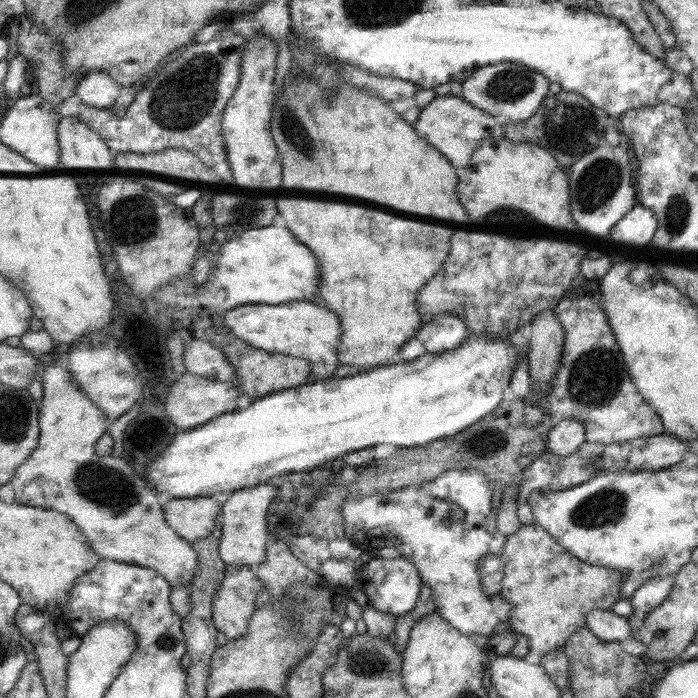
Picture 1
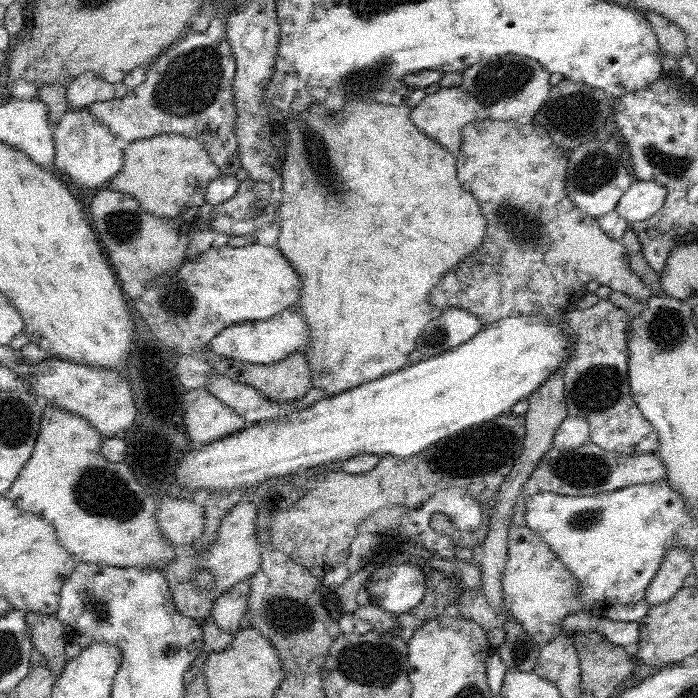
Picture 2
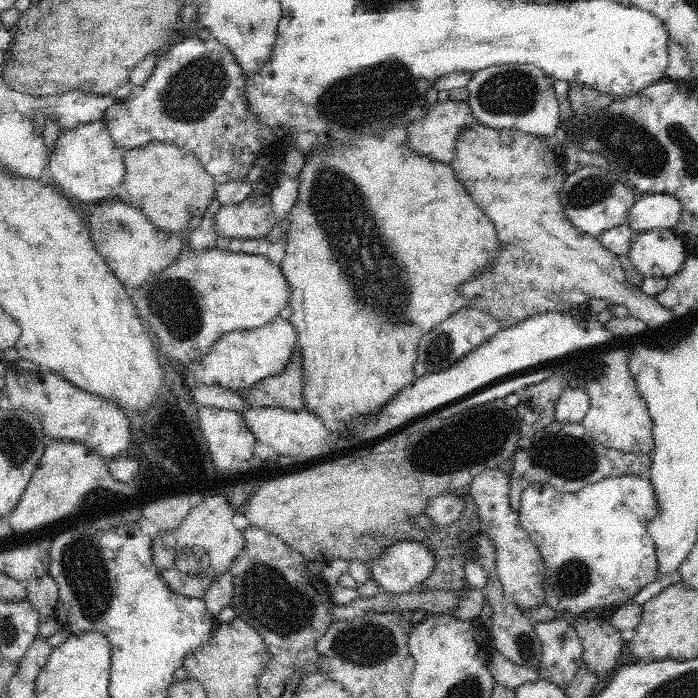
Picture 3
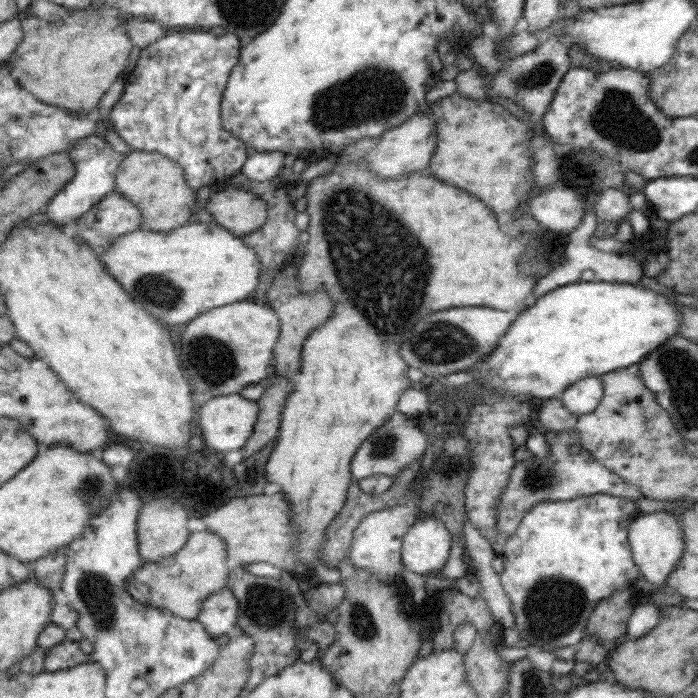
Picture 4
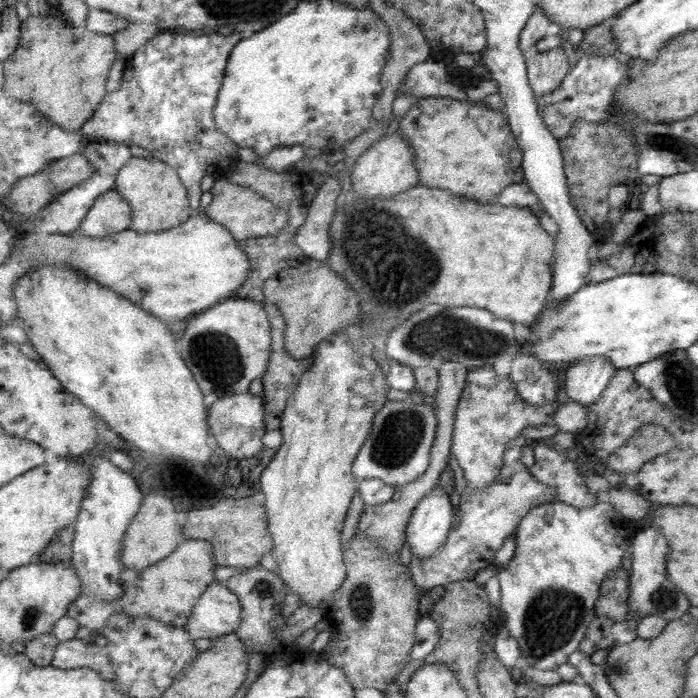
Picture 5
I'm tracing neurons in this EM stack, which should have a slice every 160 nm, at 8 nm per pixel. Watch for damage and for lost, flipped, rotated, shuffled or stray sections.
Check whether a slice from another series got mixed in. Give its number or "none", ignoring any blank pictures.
none

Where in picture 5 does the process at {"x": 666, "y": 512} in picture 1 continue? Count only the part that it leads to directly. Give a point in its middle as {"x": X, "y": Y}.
{"x": 549, "y": 591}

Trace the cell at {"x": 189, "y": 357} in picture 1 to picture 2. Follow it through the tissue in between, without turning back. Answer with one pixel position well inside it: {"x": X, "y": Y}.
{"x": 250, "y": 402}

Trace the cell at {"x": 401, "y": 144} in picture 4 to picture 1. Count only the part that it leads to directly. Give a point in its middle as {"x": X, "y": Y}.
{"x": 454, "y": 127}

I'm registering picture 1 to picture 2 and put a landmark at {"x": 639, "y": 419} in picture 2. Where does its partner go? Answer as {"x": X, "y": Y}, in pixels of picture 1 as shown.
{"x": 640, "y": 407}

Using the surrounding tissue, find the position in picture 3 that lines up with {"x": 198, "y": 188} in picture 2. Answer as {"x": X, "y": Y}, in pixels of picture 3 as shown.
{"x": 201, "y": 196}

